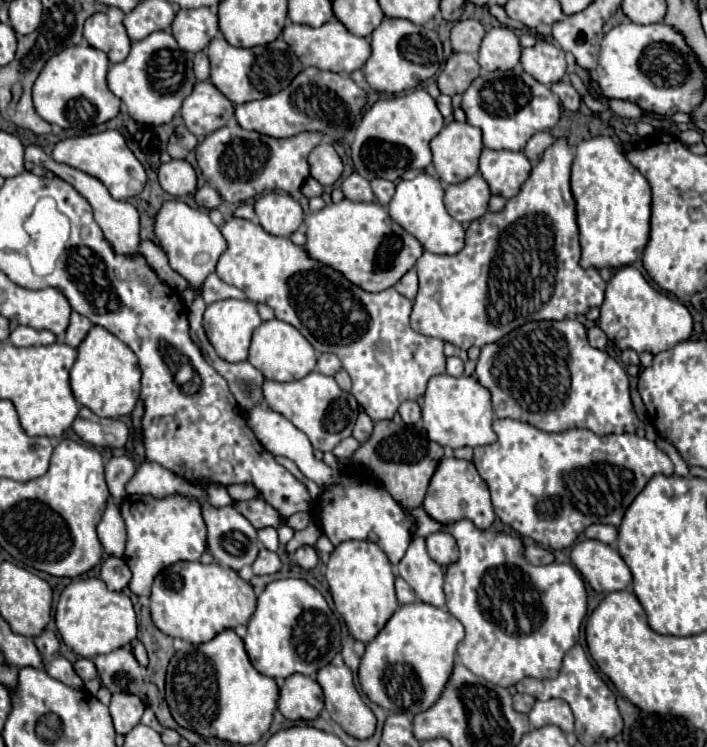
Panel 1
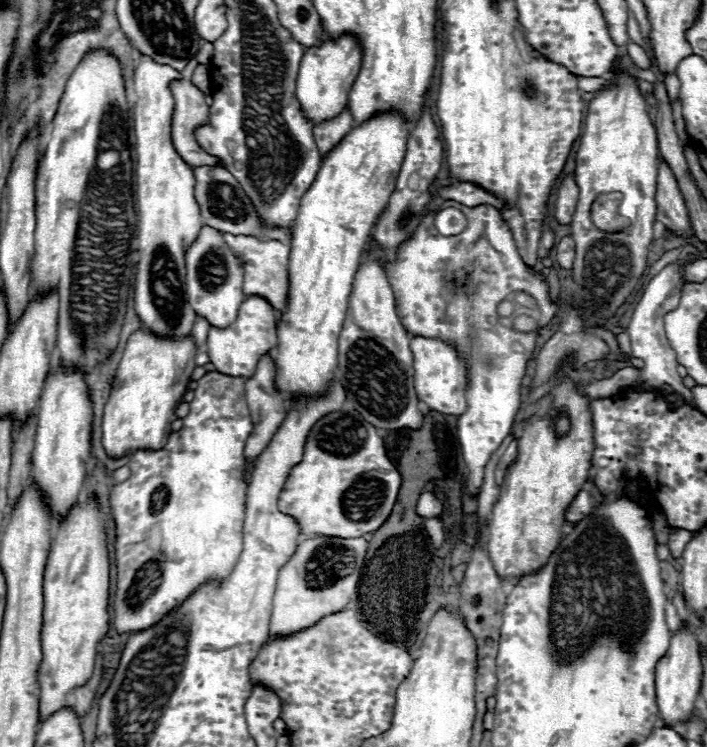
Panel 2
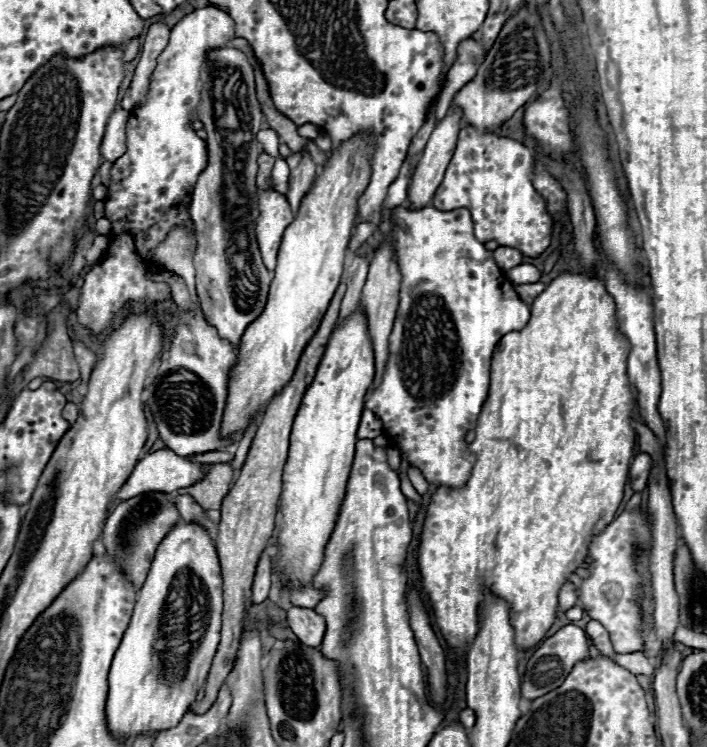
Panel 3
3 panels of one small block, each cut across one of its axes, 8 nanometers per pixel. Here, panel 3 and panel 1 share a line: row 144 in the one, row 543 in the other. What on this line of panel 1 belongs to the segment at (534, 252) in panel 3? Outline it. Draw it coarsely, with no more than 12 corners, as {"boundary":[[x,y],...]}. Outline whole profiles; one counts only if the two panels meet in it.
{"boundary":[[404,508],[456,538],[446,606],[460,662],[510,688],[556,678],[586,588],[524,542]]}

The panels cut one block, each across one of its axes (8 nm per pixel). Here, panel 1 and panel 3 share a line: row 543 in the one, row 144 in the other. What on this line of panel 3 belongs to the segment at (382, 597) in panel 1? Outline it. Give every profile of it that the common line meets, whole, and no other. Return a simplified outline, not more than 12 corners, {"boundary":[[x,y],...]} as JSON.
{"boundary":[[374,138],[344,142],[286,228],[220,434],[292,378],[338,288]]}

